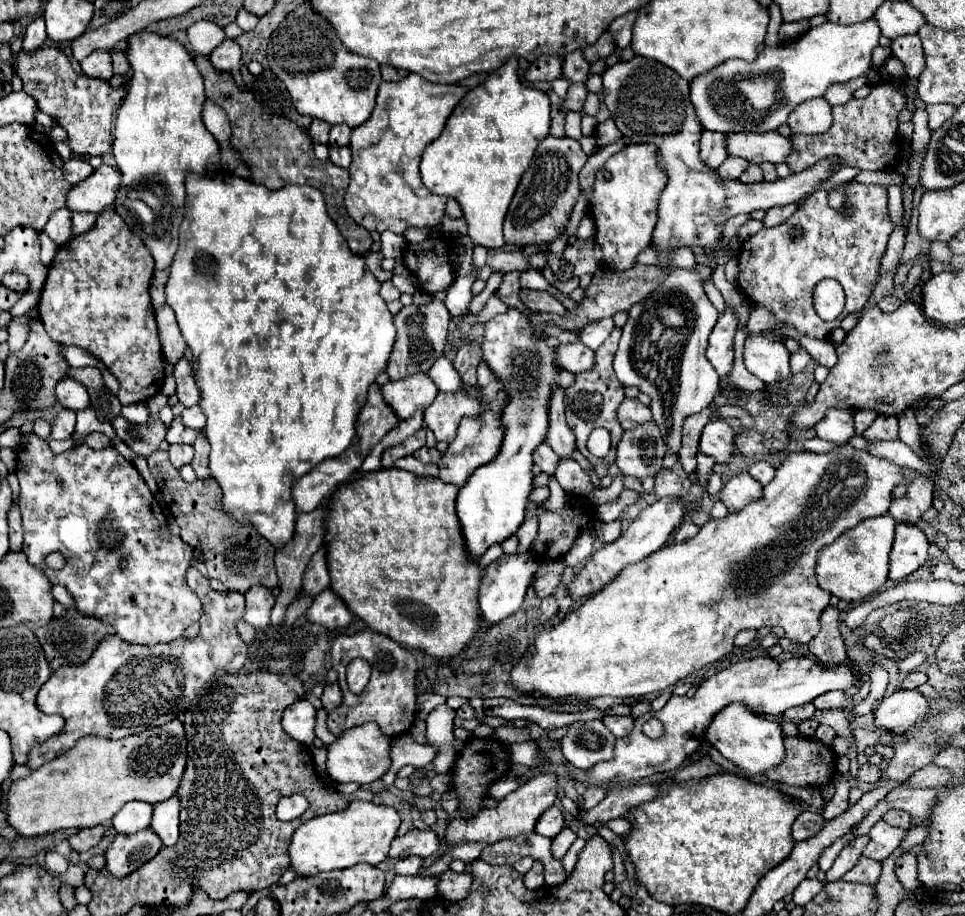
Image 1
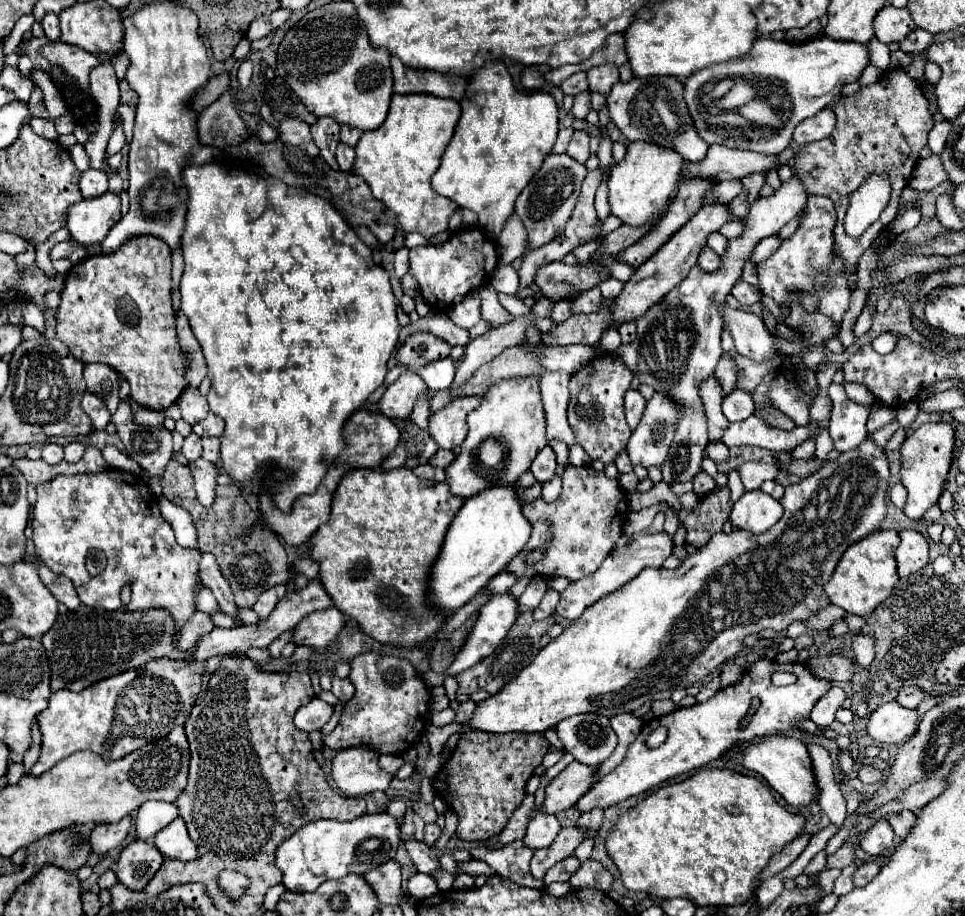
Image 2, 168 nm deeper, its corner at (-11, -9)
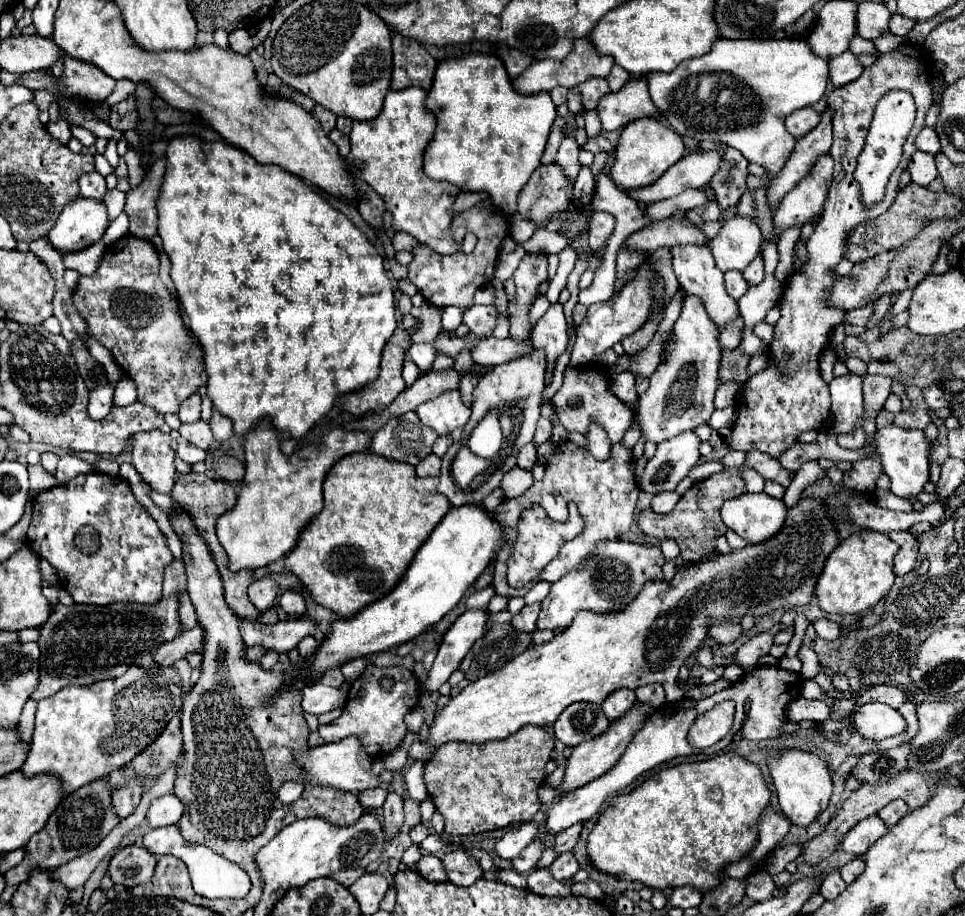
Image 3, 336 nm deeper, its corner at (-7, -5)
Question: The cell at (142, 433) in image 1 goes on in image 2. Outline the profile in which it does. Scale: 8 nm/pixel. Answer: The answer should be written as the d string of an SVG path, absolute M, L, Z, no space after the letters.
M123 399L111 417L117 427L117 433L125 445L125 453L135 459L143 471L147 471L147 483L155 495L161 495L159 477L165 471L165 465L173 453L171 431L165 427L145 427L135 425L131 421L131 405L129 399Z

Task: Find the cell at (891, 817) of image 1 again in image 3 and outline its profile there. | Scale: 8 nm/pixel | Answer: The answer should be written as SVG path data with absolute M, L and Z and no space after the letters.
M895 799L895 801L887 803L887 805L879 811L879 817L881 817L889 827L893 827L893 825L895 825L899 819L903 819L907 813L909 813L909 807L905 805L905 801Z

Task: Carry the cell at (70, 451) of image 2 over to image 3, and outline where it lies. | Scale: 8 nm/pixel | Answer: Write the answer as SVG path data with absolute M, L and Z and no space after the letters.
M63 455L59 459L59 465L57 465L57 473L55 473L55 479L57 479L57 485L65 485L67 481L73 481L77 475L81 473L93 473L97 471L95 465L79 459L77 455Z

